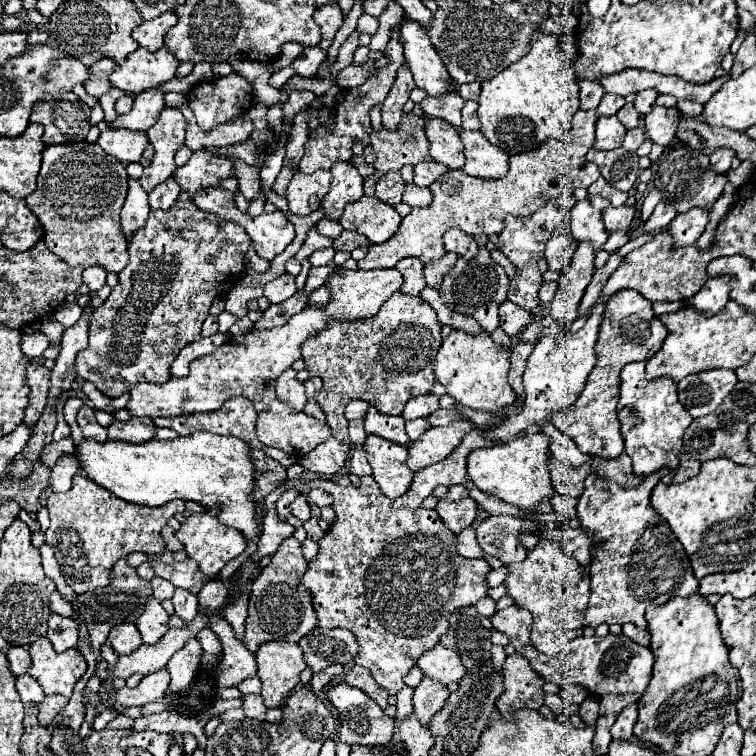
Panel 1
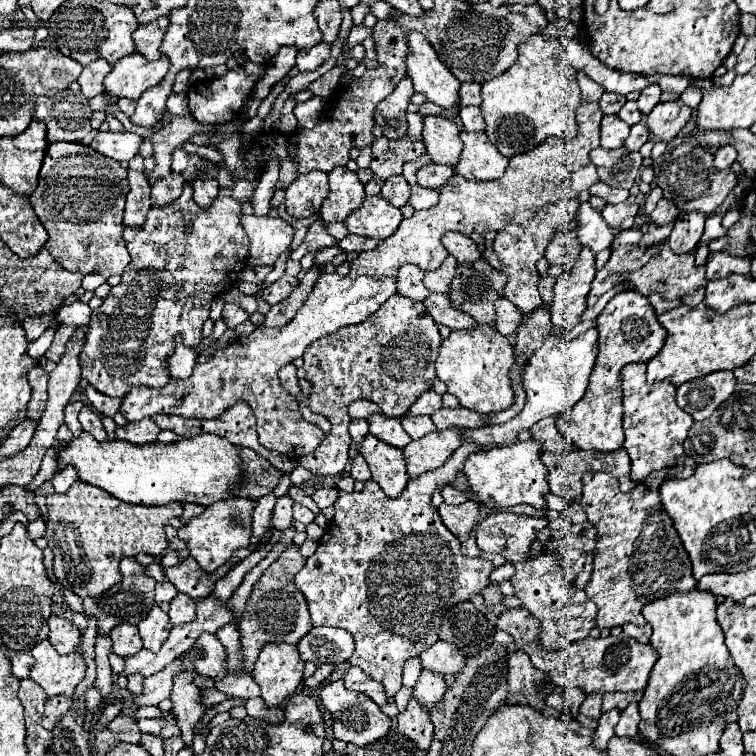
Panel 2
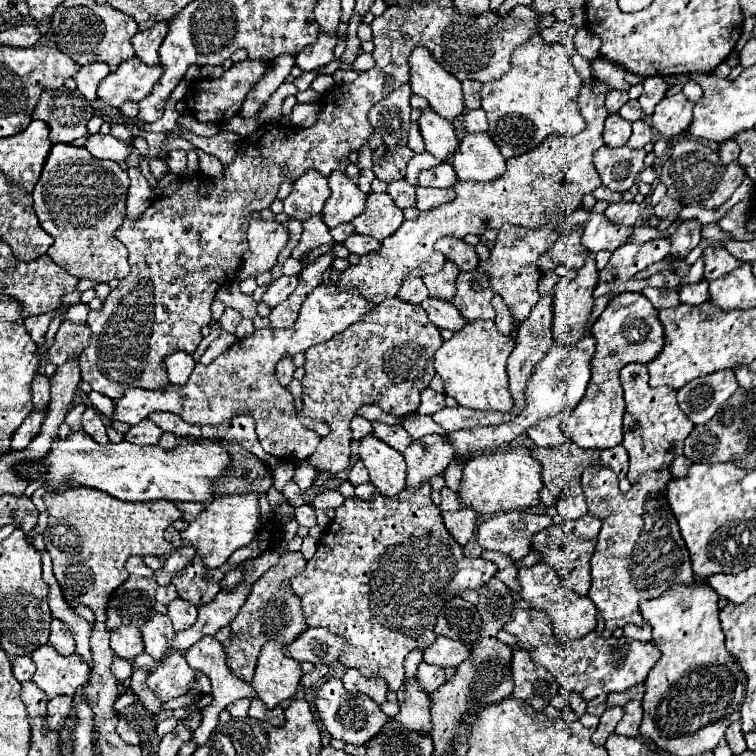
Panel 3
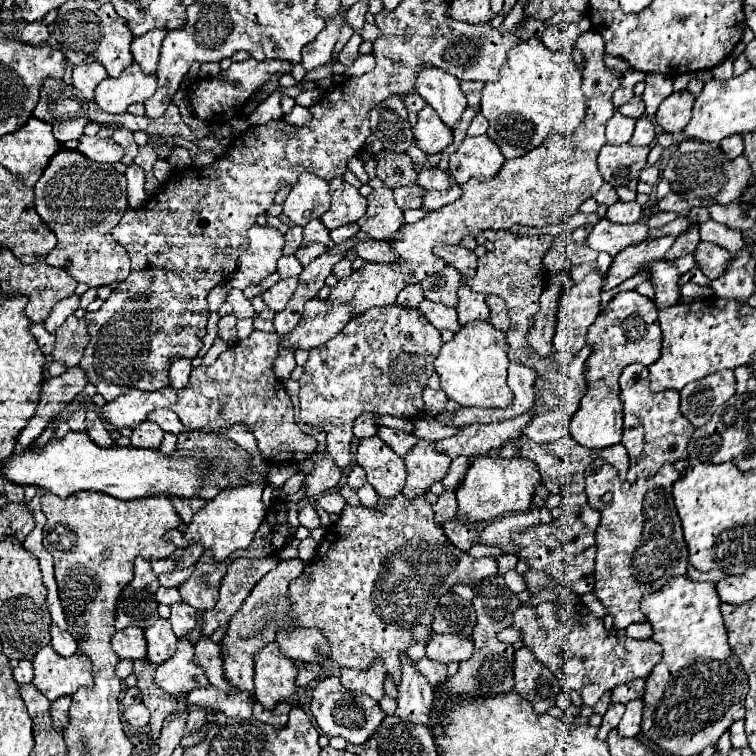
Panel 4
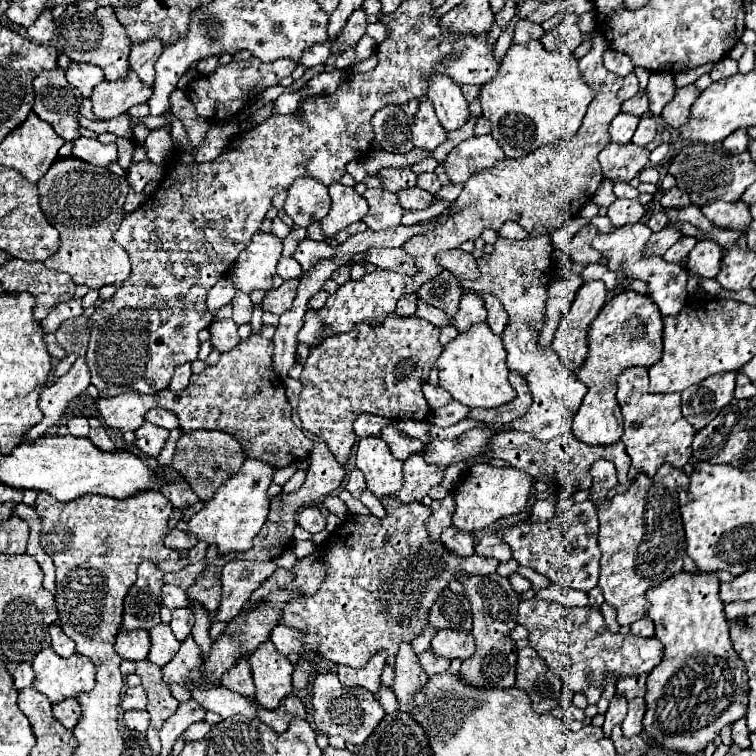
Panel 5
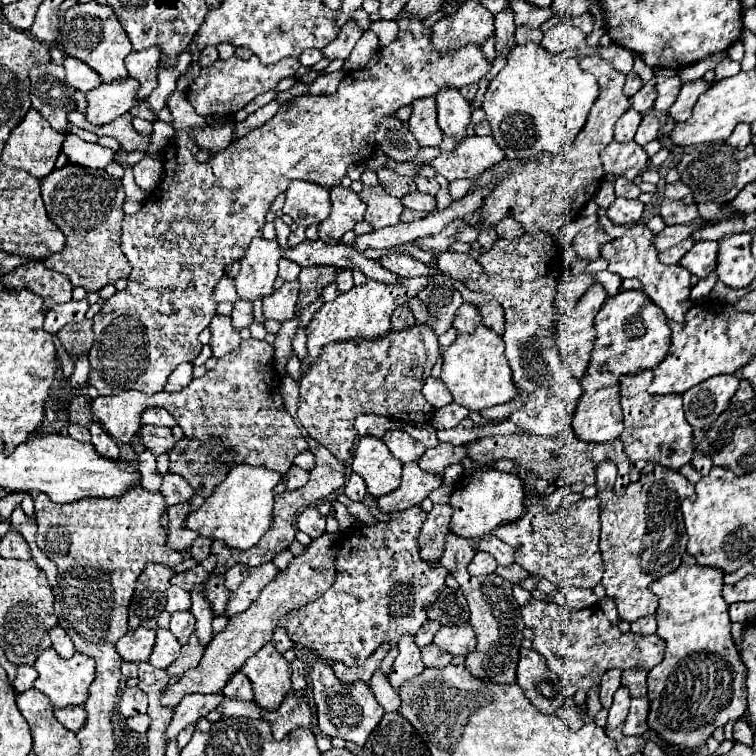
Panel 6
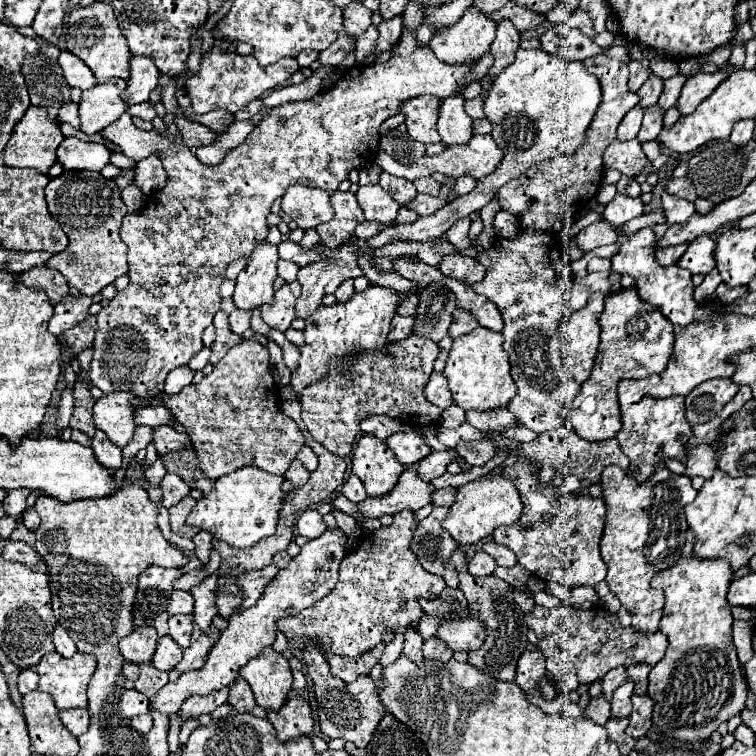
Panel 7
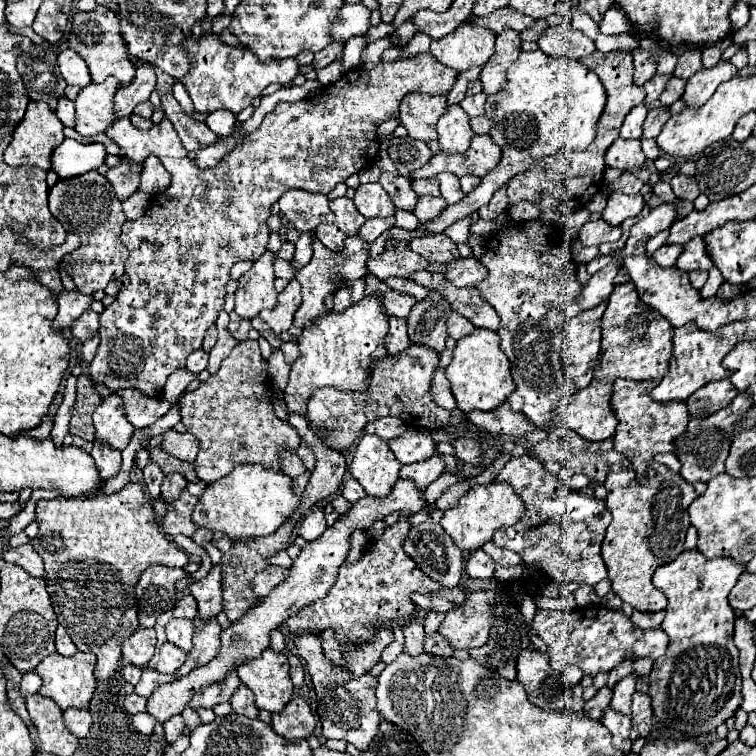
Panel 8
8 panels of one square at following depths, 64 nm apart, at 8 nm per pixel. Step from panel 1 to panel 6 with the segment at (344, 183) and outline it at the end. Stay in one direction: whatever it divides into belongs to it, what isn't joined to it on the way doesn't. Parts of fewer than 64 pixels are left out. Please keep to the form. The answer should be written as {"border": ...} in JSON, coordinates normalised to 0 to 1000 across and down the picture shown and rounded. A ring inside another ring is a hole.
{"border":[[[455,246],[437,249],[437,265],[439,265],[439,280],[429,294],[423,294],[421,310],[426,320],[444,323],[460,304],[468,302],[471,294],[479,291],[484,270],[466,249]]]}

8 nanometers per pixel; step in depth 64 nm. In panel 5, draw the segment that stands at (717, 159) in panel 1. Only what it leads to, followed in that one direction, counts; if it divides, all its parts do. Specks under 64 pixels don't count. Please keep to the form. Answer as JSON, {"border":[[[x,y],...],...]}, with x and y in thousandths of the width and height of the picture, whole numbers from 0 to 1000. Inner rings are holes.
{"border":[[[979,172],[979,175],[968,175],[968,180],[963,180],[958,188],[955,188],[955,193],[963,198],[963,201],[968,201],[968,204],[981,204],[984,198],[987,198],[987,193],[989,193],[989,177],[987,177],[987,172]]]}

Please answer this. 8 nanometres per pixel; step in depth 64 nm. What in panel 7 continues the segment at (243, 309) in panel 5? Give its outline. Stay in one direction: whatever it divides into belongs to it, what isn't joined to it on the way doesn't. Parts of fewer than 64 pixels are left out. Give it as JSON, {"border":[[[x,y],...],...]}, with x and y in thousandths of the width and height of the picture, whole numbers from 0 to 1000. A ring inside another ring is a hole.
{"border":[[[312,407],[312,410],[304,415],[304,434],[307,434],[307,439],[315,442],[315,444],[320,444],[320,439],[331,434],[331,418],[333,418],[333,413]]]}

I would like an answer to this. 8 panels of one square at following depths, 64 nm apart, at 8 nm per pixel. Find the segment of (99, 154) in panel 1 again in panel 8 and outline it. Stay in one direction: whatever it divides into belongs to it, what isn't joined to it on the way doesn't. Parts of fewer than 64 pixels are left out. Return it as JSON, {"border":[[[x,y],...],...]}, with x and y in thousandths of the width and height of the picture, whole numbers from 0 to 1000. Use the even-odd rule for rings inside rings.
{"border":[[[116,228],[116,230],[108,230],[108,233],[77,238],[69,246],[69,251],[63,254],[63,267],[66,267],[69,286],[85,299],[85,304],[95,307],[106,315],[106,325],[101,328],[101,333],[85,339],[85,344],[79,344],[79,349],[77,349],[79,357],[95,354],[93,365],[95,365],[101,381],[108,389],[124,389],[127,384],[138,384],[143,378],[143,373],[159,368],[164,362],[164,349],[167,349],[167,341],[169,341],[169,328],[159,317],[159,302],[161,302],[167,286],[161,280],[161,267],[151,257],[148,243],[130,228]]]}

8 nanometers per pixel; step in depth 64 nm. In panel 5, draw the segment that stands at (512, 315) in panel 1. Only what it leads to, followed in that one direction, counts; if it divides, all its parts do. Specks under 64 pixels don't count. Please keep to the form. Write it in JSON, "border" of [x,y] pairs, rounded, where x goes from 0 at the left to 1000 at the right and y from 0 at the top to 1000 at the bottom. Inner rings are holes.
{"border":[[[632,386],[632,389],[643,399],[643,410],[646,410],[643,426],[646,426],[646,431],[651,434],[653,442],[664,442],[667,434],[669,434],[669,429],[672,429],[672,415],[669,415],[664,399],[656,397],[656,392],[651,392],[651,389],[638,389],[638,386]]]}

